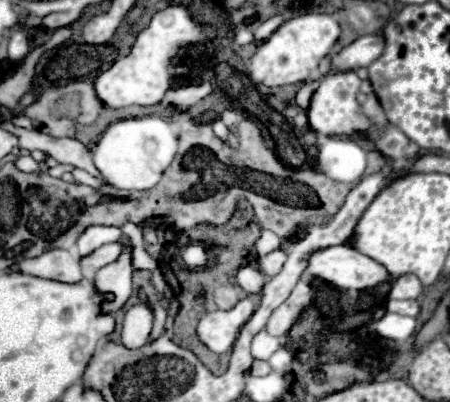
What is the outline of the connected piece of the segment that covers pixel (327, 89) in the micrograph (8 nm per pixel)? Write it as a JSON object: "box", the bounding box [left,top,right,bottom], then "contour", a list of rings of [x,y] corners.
{"box":[308,71,370,137],"contour":[[[354,71],[328,73],[320,81],[320,87],[312,97],[312,103],[310,103],[310,109],[308,109],[310,127],[322,137],[368,133],[370,131],[370,119],[360,113],[360,105],[358,105],[358,99],[356,99],[358,91],[360,91],[360,77]]]}

